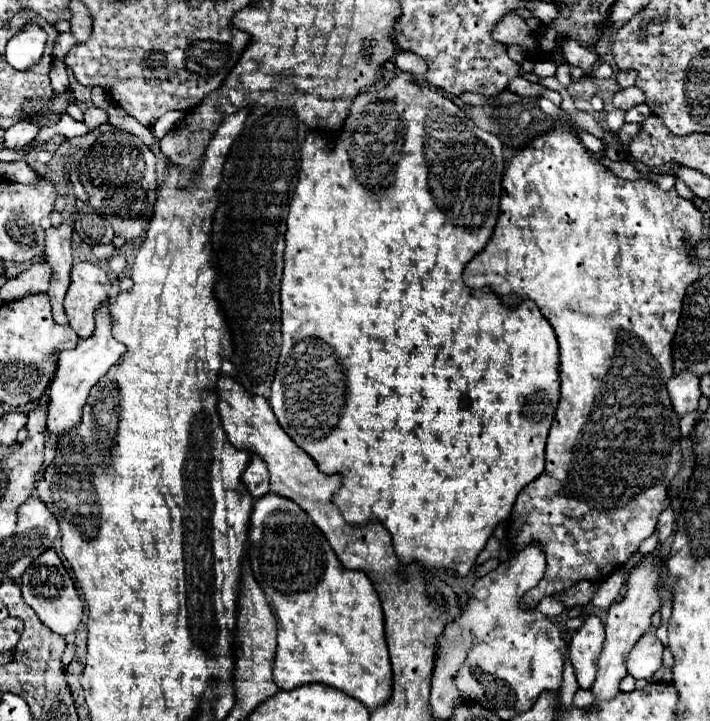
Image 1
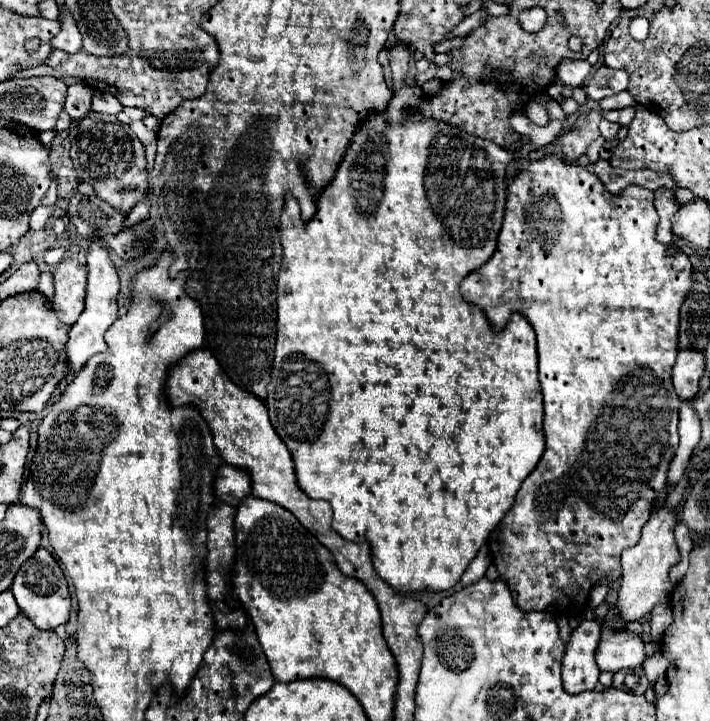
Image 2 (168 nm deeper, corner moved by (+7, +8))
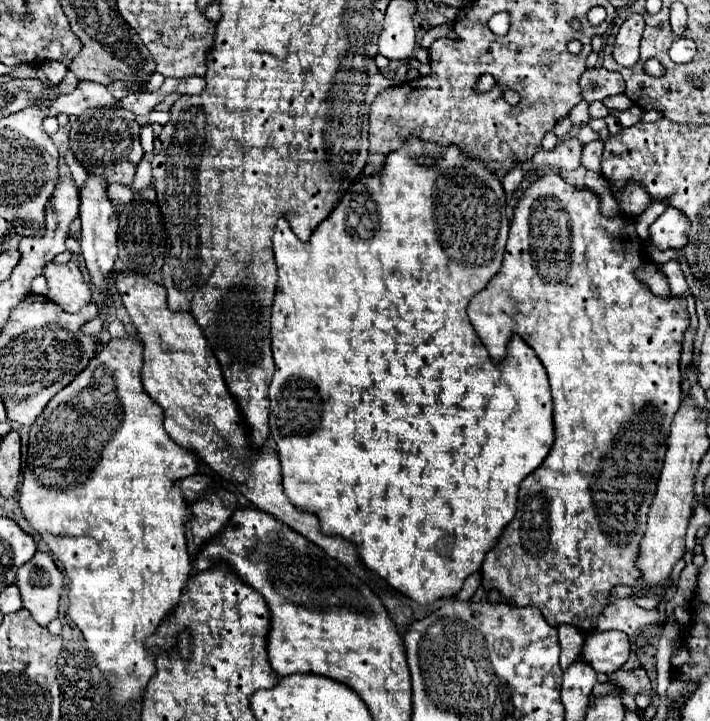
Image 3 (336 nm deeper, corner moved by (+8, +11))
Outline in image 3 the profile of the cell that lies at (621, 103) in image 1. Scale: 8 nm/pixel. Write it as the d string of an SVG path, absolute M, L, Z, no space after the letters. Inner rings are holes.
M620 94L620 96L610 96L608 100L602 100L602 104L608 108L608 110L628 110L632 106L632 102L628 100L626 94Z

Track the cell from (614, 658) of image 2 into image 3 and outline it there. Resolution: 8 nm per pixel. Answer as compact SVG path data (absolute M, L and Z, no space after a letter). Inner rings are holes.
M606 630L606 632L594 632L586 636L580 660L590 664L596 672L612 674L620 670L620 666L630 656L630 640L620 630Z

